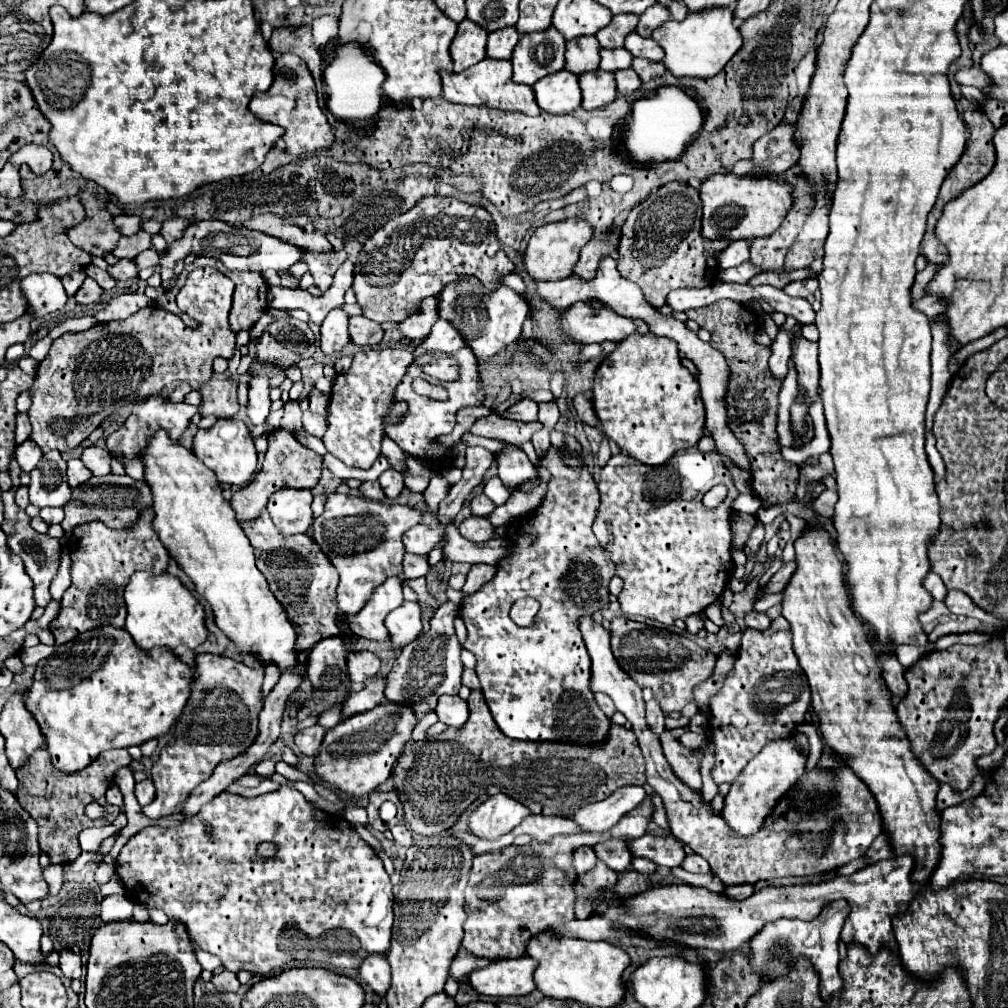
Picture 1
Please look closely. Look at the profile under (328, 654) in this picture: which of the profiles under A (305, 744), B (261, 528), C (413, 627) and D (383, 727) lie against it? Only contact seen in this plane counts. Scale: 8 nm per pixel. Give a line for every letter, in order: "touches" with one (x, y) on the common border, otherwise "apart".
A: apart
B: touches (322, 638)
C: apart
D: apart

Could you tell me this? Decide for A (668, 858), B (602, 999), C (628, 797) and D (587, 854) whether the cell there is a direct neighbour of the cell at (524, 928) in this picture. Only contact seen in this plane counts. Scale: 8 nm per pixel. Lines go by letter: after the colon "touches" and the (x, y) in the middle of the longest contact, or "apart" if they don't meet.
A: touches (635, 837)
B: touches (534, 934)
C: touches (623, 817)
D: touches (572, 856)

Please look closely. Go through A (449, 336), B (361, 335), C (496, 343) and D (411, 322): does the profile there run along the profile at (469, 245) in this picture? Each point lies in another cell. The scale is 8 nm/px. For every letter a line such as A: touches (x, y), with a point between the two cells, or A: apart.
A: apart
B: touches (370, 318)
C: touches (469, 275)
D: touches (416, 307)

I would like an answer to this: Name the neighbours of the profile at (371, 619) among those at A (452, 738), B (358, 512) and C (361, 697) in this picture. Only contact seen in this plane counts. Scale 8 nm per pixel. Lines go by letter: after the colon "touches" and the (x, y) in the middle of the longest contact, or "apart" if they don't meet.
A: apart
B: touches (373, 593)
C: apart

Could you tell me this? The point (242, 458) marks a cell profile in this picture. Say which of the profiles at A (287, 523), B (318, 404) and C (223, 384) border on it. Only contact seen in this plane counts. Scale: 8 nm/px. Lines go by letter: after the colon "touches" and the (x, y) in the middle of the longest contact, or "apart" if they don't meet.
A: apart
B: apart
C: touches (228, 417)

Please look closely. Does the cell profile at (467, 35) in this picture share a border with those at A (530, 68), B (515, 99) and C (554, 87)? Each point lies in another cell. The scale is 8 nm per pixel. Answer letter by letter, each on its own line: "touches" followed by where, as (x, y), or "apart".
A: apart
B: touches (470, 66)
C: apart

